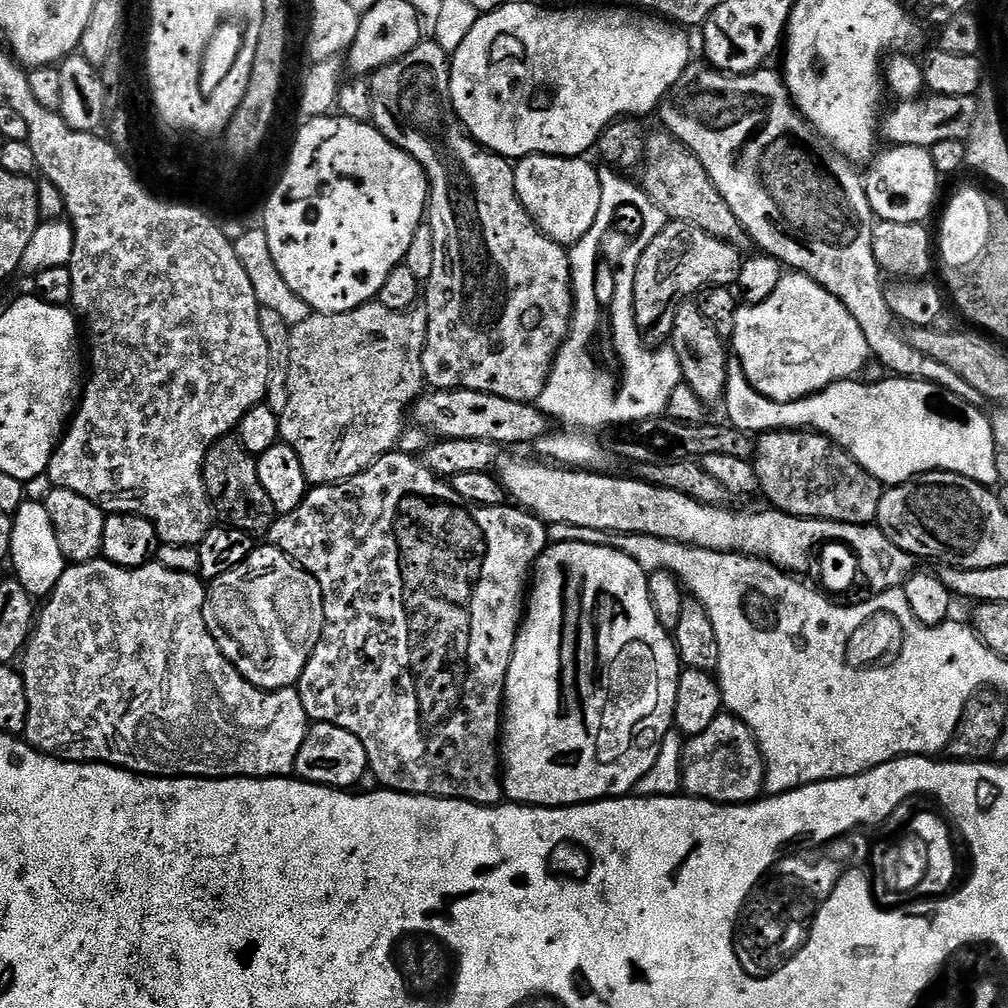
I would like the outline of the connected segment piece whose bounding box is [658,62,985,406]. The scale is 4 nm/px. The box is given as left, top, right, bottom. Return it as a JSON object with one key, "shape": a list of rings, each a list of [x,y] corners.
{"shape":[[[693,62],[689,64],[688,69],[682,74],[682,78],[678,78],[678,82],[666,94],[666,98],[660,104],[658,109],[658,117],[663,127],[672,136],[676,136],[681,144],[685,144],[702,162],[702,166],[706,166],[706,174],[710,174],[710,178],[714,182],[714,186],[718,186],[718,194],[722,194],[722,198],[726,198],[726,206],[730,206],[730,210],[738,218],[738,222],[748,232],[748,239],[753,245],[757,244],[761,253],[773,256],[775,260],[787,266],[792,272],[803,272],[813,280],[815,284],[825,288],[830,294],[834,294],[834,298],[838,298],[846,306],[846,310],[850,310],[850,314],[854,314],[854,318],[858,322],[858,326],[862,326],[862,334],[866,334],[866,342],[871,359],[884,369],[885,373],[891,374],[896,378],[906,380],[925,380],[931,384],[937,384],[940,388],[945,388],[950,394],[954,394],[958,398],[962,398],[962,402],[967,404],[975,404],[977,406],[985,403],[982,394],[978,394],[978,390],[974,390],[974,386],[970,386],[963,378],[958,378],[958,374],[954,374],[954,370],[949,370],[946,366],[941,366],[939,362],[934,362],[934,358],[926,358],[926,354],[914,350],[914,346],[910,346],[907,335],[902,331],[901,321],[890,310],[890,306],[886,302],[886,284],[882,279],[882,273],[878,262],[874,258],[874,246],[872,245],[872,225],[874,217],[872,207],[866,198],[866,190],[864,189],[864,176],[857,170],[857,167],[841,156],[827,140],[823,140],[816,133],[816,129],[812,127],[809,120],[792,103],[788,87],[784,84],[783,75],[779,71],[768,72],[769,70],[761,70],[759,72],[747,72],[744,76],[729,76],[727,72],[719,72],[707,62]]]}

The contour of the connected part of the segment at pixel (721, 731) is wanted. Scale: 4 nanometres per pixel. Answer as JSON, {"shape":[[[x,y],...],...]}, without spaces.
{"shape":[[[722,714],[702,730],[702,734],[687,737],[682,758],[682,788],[689,796],[702,800],[712,800],[715,804],[751,804],[753,800],[761,799],[765,791],[764,773],[766,765],[760,746],[756,743],[754,734],[737,716]]]}

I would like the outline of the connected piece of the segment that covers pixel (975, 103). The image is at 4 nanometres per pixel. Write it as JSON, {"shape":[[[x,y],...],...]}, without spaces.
{"shape":[[[928,94],[925,95],[923,98],[918,100],[902,100],[899,101],[895,105],[897,108],[889,107],[887,109],[886,115],[883,117],[882,120],[882,136],[884,139],[884,136],[889,141],[887,142],[889,145],[901,148],[902,146],[914,146],[915,148],[927,148],[932,149],[935,144],[938,142],[946,142],[947,140],[962,140],[967,141],[968,137],[972,135],[975,127],[976,127],[976,115],[980,113],[980,102],[979,99],[977,99],[976,96],[938,96],[935,94]]]}

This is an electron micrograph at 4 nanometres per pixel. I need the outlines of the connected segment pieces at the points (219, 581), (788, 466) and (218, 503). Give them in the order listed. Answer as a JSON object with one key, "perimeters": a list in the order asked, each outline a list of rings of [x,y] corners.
{"perimeters":[[[[253,547],[252,553],[236,568],[230,569],[207,585],[204,593],[204,621],[224,657],[240,671],[244,680],[265,692],[299,685],[308,659],[324,629],[324,599],[316,579],[293,564],[281,548]]],[[[782,430],[763,433],[754,444],[754,467],[759,495],[769,500],[771,507],[788,516],[804,516],[807,520],[829,520],[847,524],[876,524],[876,515],[885,489],[842,446],[820,432]]],[[[229,434],[210,446],[204,459],[204,485],[208,495],[208,503],[221,525],[237,528],[249,534],[267,533],[272,527],[274,513],[270,498],[266,498],[266,490],[262,490],[262,482],[258,482],[256,469],[257,457],[242,446],[235,435]]]]}

